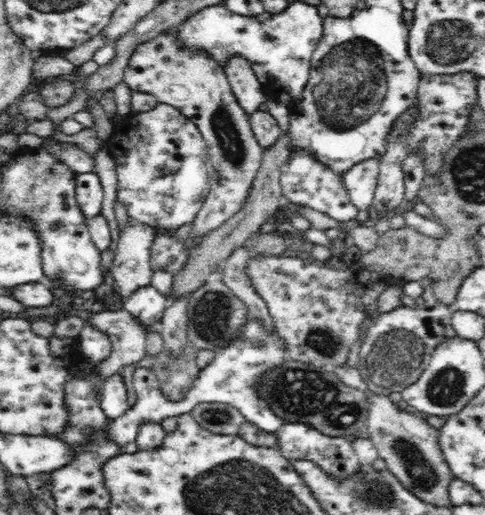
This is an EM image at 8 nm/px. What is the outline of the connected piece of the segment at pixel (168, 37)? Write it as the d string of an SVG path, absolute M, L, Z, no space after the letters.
M176 27L170 31L164 30L150 41L138 45L129 59L127 68L124 69L123 82L132 92L150 93L157 98L159 103L176 107L176 110L198 127L204 137L216 176L212 178L210 193L206 196L200 212L194 219L192 235L207 235L208 231L214 231L216 227L220 228L220 225L241 211L261 166L265 151L264 147L260 146L259 139L255 137L255 131L252 130L251 115L248 115L247 111L236 101L235 95L232 94L226 67L222 66L218 58L214 58L212 54L199 49L181 47L181 43L175 37L176 32Z

